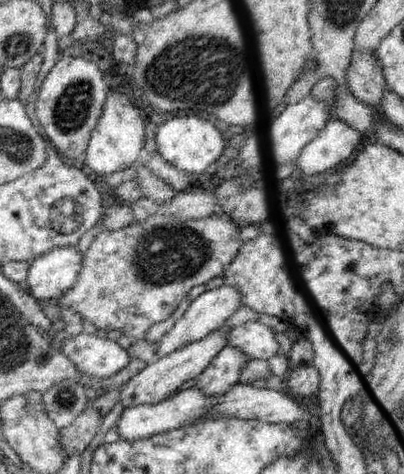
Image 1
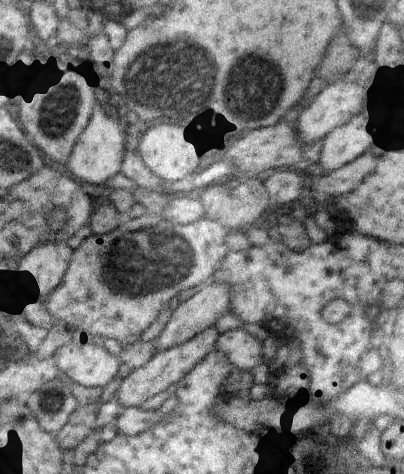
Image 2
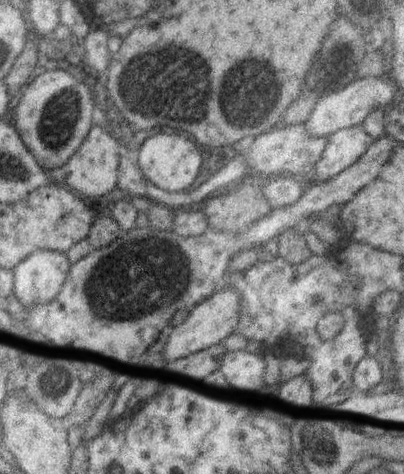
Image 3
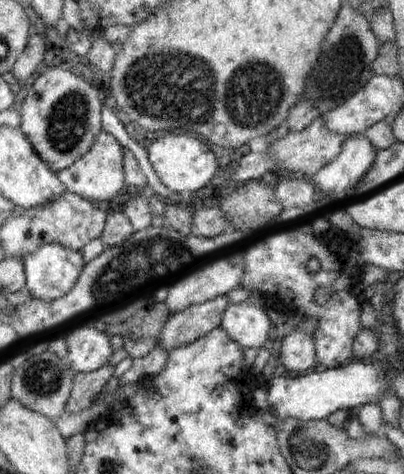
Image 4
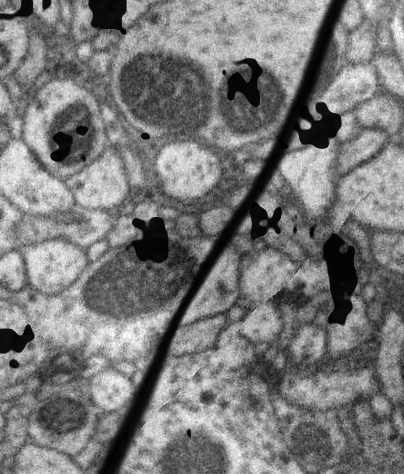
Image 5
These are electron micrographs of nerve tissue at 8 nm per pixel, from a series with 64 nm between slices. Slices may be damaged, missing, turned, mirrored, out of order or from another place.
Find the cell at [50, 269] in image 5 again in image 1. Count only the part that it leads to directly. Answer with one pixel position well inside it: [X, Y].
[50, 278]

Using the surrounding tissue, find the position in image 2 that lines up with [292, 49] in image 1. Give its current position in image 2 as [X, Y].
[321, 38]

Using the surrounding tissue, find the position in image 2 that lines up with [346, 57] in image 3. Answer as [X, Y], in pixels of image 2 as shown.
[347, 51]

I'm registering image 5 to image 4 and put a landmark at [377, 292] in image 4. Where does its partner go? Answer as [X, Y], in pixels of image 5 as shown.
[378, 289]

